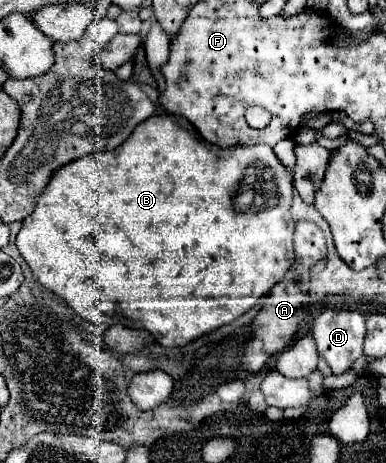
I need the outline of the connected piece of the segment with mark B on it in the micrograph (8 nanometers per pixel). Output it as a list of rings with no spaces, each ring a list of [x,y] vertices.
[[[158,113],[142,121],[130,137],[112,151],[96,151],[92,155],[84,155],[66,163],[64,167],[56,169],[44,187],[40,199],[36,201],[34,211],[22,221],[22,229],[18,231],[16,245],[30,265],[34,277],[50,291],[60,295],[68,305],[90,323],[106,323],[106,325],[124,325],[124,327],[138,327],[150,331],[150,335],[162,347],[182,347],[196,337],[218,329],[222,325],[232,323],[250,308],[254,307],[258,298],[266,295],[276,283],[284,279],[290,265],[294,263],[294,221],[290,217],[292,205],[292,173],[280,163],[274,149],[270,145],[234,145],[234,147],[218,147],[210,145],[202,139],[202,135],[184,125],[188,123],[186,117],[174,113]]]

